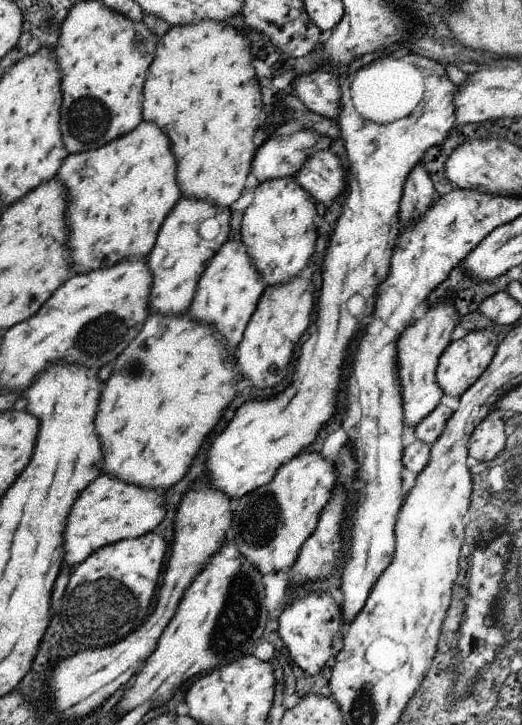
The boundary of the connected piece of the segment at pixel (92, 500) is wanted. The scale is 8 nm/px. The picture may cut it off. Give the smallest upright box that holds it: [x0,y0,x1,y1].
[65,474,163,568]

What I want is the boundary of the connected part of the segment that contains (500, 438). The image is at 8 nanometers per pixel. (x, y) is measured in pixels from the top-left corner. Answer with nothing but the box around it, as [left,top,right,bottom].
[469,412,505,464]

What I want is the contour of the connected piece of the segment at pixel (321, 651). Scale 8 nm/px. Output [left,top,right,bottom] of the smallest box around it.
[279,594,345,676]

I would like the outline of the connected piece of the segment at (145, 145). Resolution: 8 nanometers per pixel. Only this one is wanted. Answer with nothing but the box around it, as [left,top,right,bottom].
[57,120,179,274]

